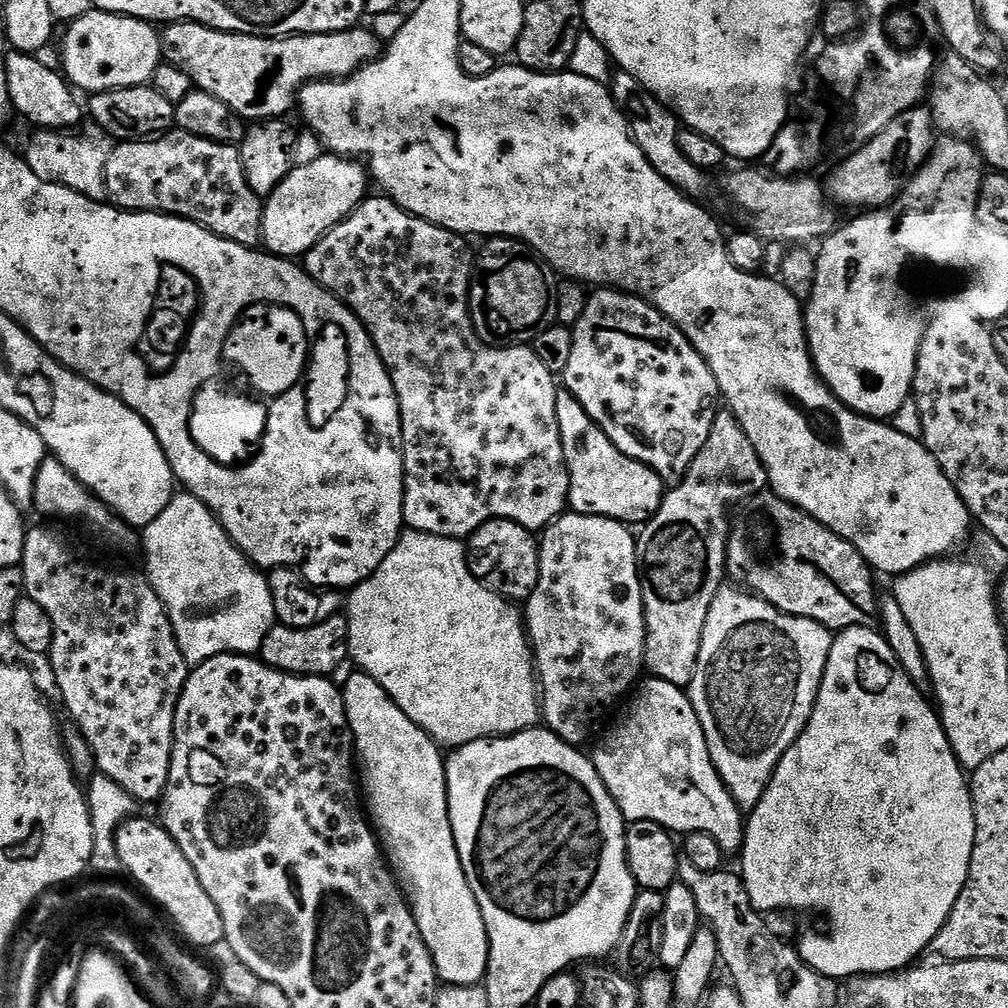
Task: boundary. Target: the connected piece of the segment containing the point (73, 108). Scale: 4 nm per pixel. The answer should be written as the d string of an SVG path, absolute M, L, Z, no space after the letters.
M15 50L8 53L8 85L10 86L10 98L13 109L20 112L36 124L40 130L72 130L81 123L82 104L76 101L77 93L71 84L59 71L56 72L48 64L40 61L41 57L36 54L18 52Z

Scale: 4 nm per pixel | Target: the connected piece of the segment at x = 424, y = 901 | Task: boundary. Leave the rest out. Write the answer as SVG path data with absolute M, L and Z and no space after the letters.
M359 670L353 673L342 684L346 718L352 731L355 755L359 763L360 760L364 763L362 796L386 853L387 863L397 881L408 891L406 899L412 905L416 924L432 955L437 977L444 984L480 984L488 969L488 935L454 842L448 813L448 773L445 757L440 757L441 745L417 724L410 722L410 718L406 718L404 711L393 702L390 694L386 694L386 690L382 690L382 686L378 686L378 682L374 682L374 678L370 678L370 674Z

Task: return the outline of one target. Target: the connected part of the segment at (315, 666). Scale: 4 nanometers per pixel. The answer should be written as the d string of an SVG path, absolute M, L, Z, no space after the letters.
M337 614L309 628L288 628L285 624L277 623L262 642L258 656L270 667L289 672L292 676L331 677L331 672L343 660L349 659L348 617Z

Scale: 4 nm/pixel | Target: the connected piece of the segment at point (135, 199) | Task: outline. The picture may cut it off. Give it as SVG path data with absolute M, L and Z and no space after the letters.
M179 130L142 140L119 141L106 162L106 190L107 199L125 212L163 212L165 216L180 216L235 244L256 246L262 240L265 201L250 190L236 144L219 144Z

